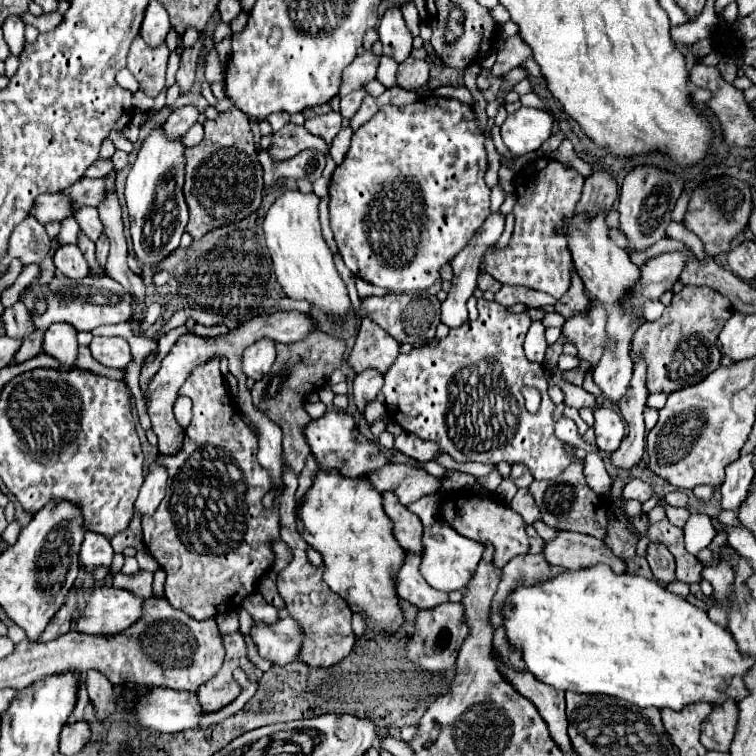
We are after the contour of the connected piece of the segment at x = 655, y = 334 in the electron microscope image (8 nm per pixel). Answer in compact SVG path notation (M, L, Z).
M685 285L673 295L671 305L657 321L647 321L635 332L630 355L633 362L643 357L647 363L649 393L673 393L697 385L719 367L721 353L715 347L725 321L733 315L733 305L711 287Z

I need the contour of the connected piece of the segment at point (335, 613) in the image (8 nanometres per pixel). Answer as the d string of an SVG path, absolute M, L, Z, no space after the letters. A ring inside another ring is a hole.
M287 467L287 471L283 473L283 481L285 481L285 491L283 491L283 499L281 499L281 539L289 545L293 559L291 563L277 575L277 589L281 599L285 601L285 607L289 611L289 615L299 623L305 639L299 651L299 661L305 663L307 667L321 667L321 669L329 669L331 665L341 663L353 649L355 641L353 641L353 629L351 629L351 609L347 607L347 603L333 593L331 589L327 589L325 581L323 581L323 567L313 567L305 555L307 543L305 539L299 535L297 531L297 503L295 503L295 491L297 491L297 477L291 473L291 467Z

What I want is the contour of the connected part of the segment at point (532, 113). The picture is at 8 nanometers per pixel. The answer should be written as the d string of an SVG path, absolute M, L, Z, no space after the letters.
M521 107L519 111L507 115L501 127L501 137L513 155L525 155L537 151L543 141L551 137L553 123L555 119L547 111Z

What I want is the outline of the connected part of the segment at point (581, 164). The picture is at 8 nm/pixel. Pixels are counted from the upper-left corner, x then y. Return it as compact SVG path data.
M565 139L565 141L561 143L561 147L559 147L557 151L553 151L553 153L551 153L551 157L553 157L553 159L557 159L559 163L569 165L571 169L579 171L583 177L589 177L589 175L593 173L593 169L591 169L585 161L581 161L581 159L577 157L577 153L573 151L573 145L571 145L571 141L569 141L569 139Z

